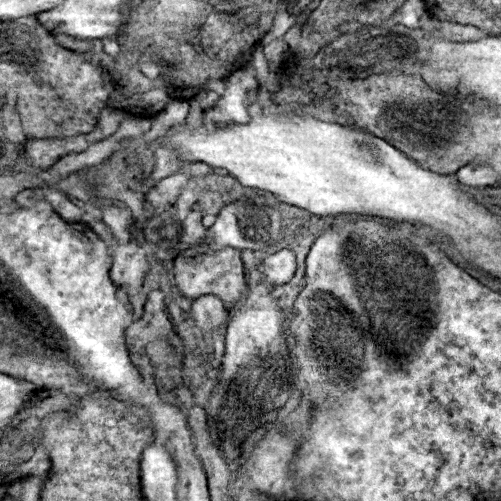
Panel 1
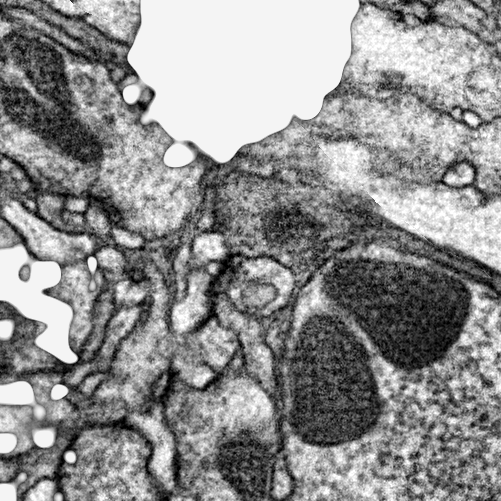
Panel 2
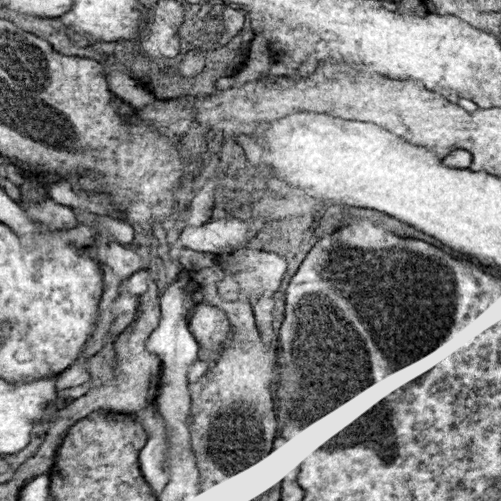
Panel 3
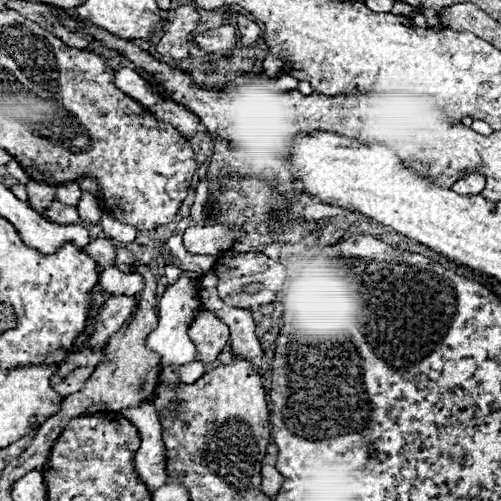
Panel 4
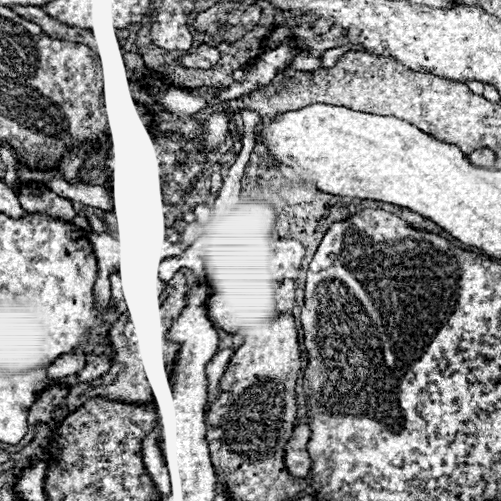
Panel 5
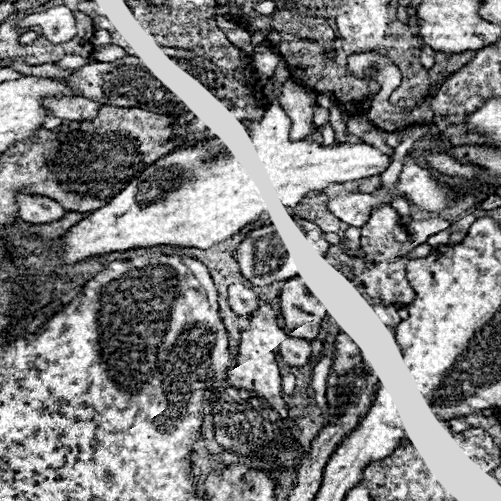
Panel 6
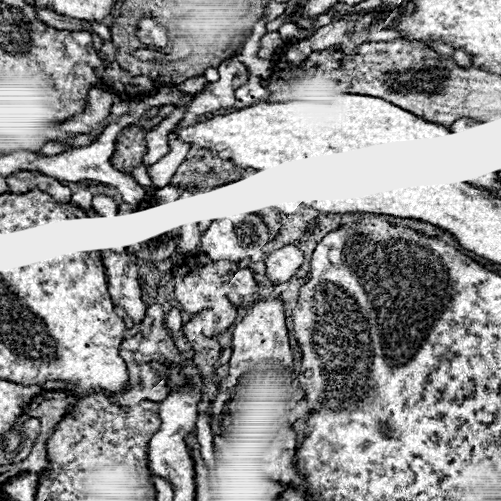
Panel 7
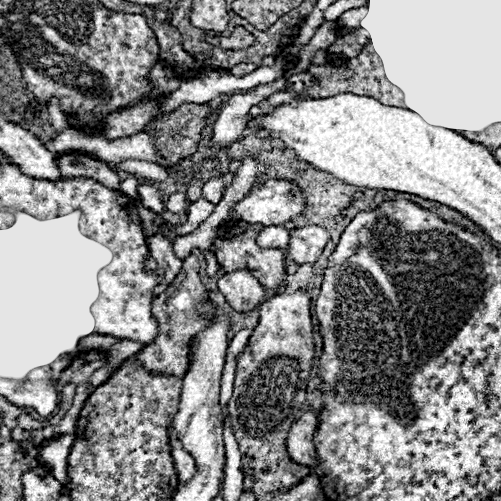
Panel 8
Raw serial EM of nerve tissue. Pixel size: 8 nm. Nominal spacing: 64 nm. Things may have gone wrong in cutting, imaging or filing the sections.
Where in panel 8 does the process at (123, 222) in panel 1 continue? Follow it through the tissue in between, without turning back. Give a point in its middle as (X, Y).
(152, 198)

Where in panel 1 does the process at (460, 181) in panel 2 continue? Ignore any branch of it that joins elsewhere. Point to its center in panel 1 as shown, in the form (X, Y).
(475, 175)

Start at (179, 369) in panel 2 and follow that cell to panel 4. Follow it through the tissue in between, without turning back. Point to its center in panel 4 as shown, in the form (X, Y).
(189, 374)

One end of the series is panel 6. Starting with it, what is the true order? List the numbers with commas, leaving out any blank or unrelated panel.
6, 1, 7, 8, 5, 3, 4, 2

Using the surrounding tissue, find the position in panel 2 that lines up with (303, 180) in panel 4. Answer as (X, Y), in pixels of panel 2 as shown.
(311, 184)

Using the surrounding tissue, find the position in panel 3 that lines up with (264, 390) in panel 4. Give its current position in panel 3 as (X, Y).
(268, 385)

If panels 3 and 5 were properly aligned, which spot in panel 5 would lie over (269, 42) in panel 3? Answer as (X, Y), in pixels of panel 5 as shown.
(287, 38)

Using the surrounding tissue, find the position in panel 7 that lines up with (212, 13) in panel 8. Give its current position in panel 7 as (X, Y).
(156, 29)

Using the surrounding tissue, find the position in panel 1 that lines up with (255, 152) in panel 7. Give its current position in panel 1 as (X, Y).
(266, 175)

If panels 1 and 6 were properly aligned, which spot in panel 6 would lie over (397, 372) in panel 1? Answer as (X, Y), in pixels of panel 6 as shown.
(129, 409)

